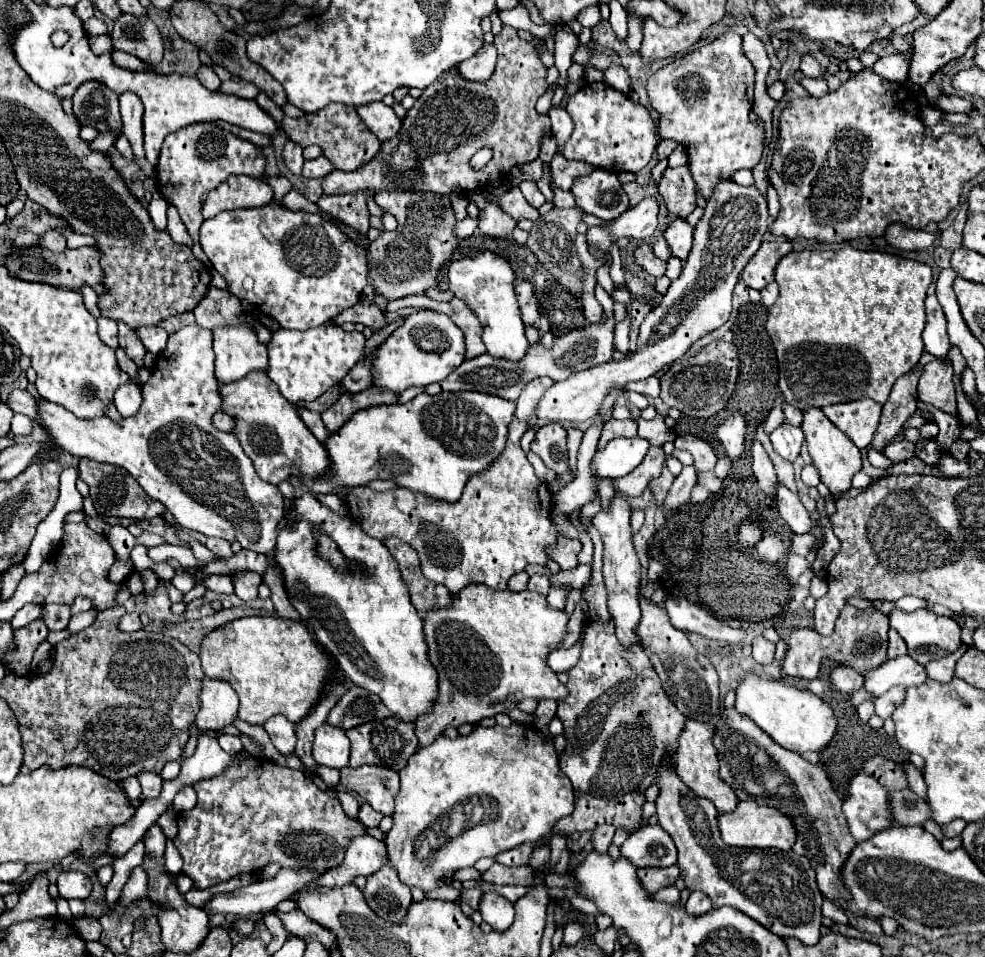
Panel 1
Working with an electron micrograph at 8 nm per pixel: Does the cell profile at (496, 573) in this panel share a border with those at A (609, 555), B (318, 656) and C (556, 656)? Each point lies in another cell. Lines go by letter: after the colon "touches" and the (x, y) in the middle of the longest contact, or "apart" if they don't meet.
A: apart
B: apart
C: apart

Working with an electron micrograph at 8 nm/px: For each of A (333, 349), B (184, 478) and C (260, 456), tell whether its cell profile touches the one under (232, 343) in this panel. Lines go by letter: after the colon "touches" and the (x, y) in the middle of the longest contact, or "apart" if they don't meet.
A: touches (267, 357)
B: touches (214, 357)
C: touches (242, 378)

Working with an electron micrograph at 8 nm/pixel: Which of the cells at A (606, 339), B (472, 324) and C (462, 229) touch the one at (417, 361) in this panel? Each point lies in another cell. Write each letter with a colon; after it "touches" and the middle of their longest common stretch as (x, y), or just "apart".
A: touches (447, 375)
B: touches (454, 323)
C: apart

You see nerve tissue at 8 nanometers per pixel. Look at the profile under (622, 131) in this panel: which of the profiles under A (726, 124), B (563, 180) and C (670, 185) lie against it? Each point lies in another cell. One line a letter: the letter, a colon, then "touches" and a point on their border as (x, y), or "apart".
A: touches (657, 129)
B: touches (578, 160)
C: apart

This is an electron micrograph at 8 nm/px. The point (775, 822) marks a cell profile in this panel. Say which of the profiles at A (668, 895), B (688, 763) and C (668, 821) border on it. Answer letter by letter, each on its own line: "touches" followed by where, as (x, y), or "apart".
A: apart
B: touches (731, 811)
C: touches (745, 847)

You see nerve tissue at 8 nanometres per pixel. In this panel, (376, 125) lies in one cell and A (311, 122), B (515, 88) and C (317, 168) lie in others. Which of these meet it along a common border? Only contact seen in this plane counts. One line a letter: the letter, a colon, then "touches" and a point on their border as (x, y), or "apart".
A: touches (367, 127)
B: touches (395, 135)
C: apart

